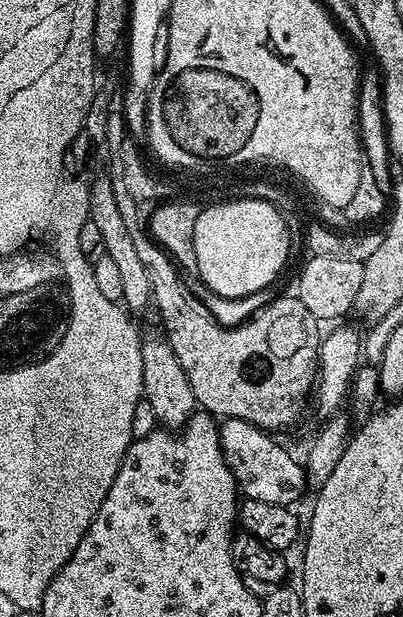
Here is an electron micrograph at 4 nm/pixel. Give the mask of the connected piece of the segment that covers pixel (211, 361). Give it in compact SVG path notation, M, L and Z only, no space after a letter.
M144 236L144 238L140 237L135 244L135 247L137 248L137 256L141 260L141 265L147 269L149 272L149 284L151 285L151 300L154 306L154 309L159 309L159 318L161 321L163 321L163 330L162 333L165 335L166 340L169 345L173 348L173 352L177 356L177 360L181 364L181 368L185 368L185 376L189 376L189 388L193 388L193 396L195 397L196 403L206 413L212 415L212 416L218 416L220 419L225 419L225 418L236 418L237 420L245 420L249 424L256 426L257 429L259 430L266 430L268 432L276 432L275 430L287 430L290 428L290 426L295 426L299 422L299 417L302 416L303 414L303 409L306 408L307 402L309 406L309 399L312 397L313 394L313 387L317 381L317 371L319 368L319 344L321 341L320 334L321 334L321 329L319 330L320 323L317 321L315 317L309 312L309 308L305 308L305 304L301 304L301 300L299 299L298 296L291 296L291 298L279 298L276 300L276 302L271 302L266 306L266 304L260 305L259 310L257 313L255 313L252 318L249 319L247 322L242 322L239 326L222 326L221 323L219 323L213 315L209 312L209 308L205 308L205 304L201 304L201 300L197 300L197 296L193 296L193 292L189 292L185 288L185 284L183 283L182 277L177 273L177 267L174 262L172 262L171 257L167 254L166 250L163 249L162 246L158 245L155 241L154 238L150 236Z

